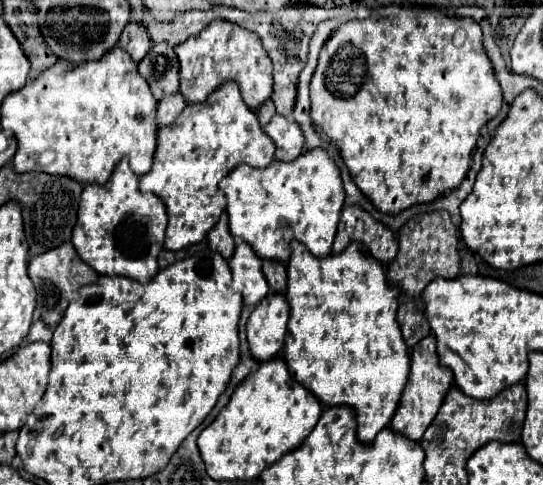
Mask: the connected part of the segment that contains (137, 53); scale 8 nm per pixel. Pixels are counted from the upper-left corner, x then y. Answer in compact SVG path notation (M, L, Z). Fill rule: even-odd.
M128 23L120 35L120 49L128 51L128 55L138 63L142 61L142 57L148 53L148 49L152 47L150 45L150 39L146 35L146 31L138 25L138 23Z

